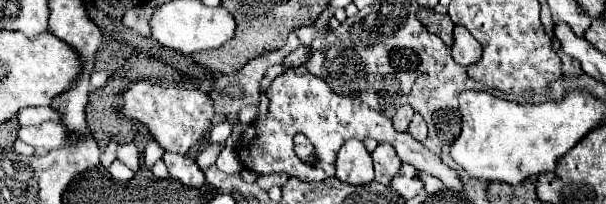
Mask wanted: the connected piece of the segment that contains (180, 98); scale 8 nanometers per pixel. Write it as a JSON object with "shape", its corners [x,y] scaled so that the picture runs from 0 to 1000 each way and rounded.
{"shape":[[[226,397],[213,426],[203,466],[203,554],[210,574],[226,583],[229,603],[243,613],[256,691],[272,740],[309,750],[338,652],[351,623],[351,485],[328,436],[299,426],[299,417],[252,417],[246,397]]]}

